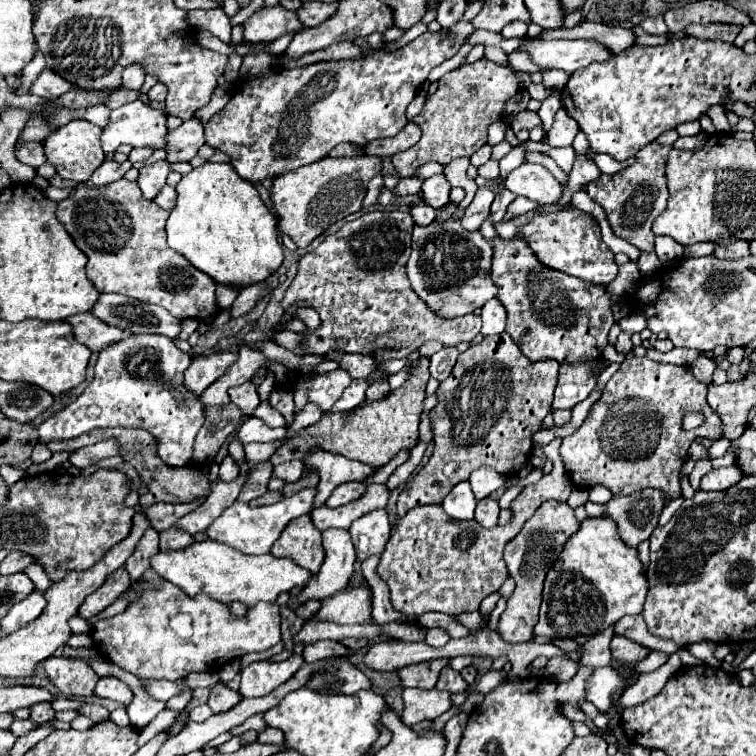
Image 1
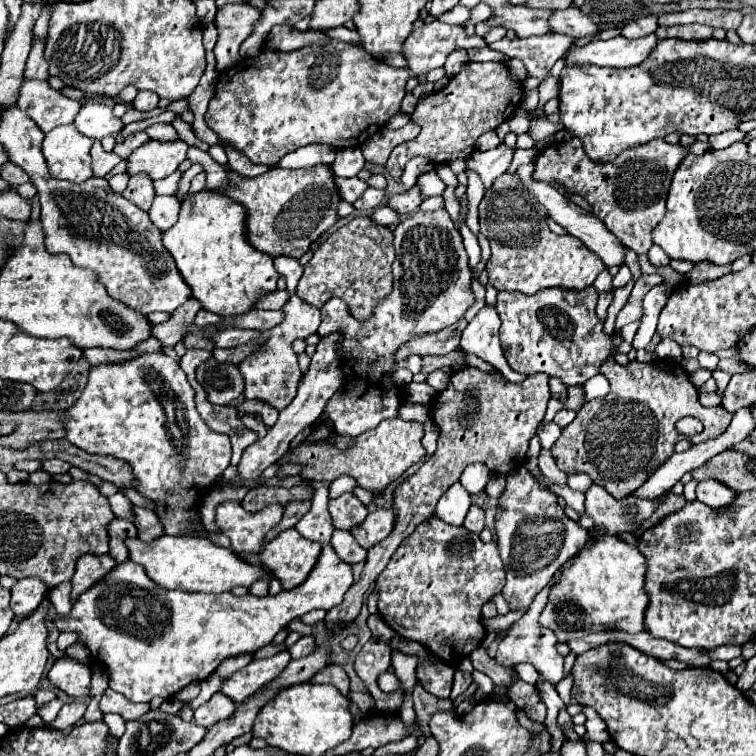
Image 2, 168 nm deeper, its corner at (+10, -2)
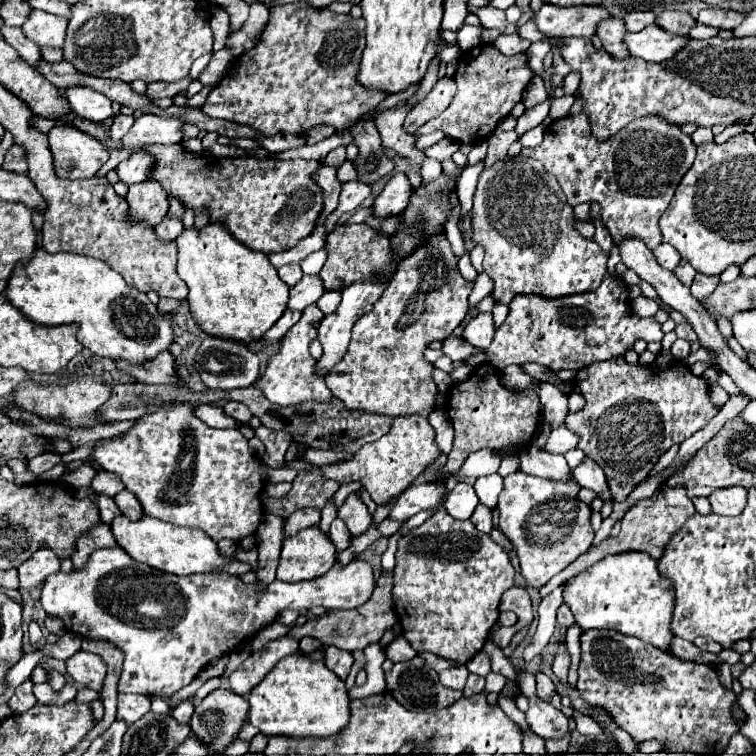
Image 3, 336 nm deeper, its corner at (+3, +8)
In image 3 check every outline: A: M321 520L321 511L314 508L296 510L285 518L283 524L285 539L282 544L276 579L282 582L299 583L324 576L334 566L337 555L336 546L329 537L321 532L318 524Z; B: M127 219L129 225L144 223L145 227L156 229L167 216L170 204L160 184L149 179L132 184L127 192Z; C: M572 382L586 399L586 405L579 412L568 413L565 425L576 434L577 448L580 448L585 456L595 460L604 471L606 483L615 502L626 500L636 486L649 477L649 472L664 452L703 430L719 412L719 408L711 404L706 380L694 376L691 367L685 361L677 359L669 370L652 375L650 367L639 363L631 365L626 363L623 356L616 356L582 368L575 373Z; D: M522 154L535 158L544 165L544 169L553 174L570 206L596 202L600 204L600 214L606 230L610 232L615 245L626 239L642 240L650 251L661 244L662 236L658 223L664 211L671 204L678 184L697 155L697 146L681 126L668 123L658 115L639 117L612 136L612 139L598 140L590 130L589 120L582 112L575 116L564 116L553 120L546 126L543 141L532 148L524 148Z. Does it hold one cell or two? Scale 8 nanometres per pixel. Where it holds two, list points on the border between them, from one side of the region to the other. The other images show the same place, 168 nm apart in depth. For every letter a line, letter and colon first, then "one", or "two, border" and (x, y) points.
A: two, border (317, 527), (310, 525), (300, 529), (293, 535), (285, 537)
B: one
C: one
D: one

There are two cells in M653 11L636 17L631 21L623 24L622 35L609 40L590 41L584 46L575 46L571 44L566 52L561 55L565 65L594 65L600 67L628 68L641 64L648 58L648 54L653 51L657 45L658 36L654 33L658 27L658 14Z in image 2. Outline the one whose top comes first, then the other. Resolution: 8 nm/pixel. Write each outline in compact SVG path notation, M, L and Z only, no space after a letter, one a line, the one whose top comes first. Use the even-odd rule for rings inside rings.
M653 11L649 14L644 14L640 17L636 17L631 21L623 24L622 26L622 36L629 40L638 40L649 34L653 34L657 31L658 27L658 14Z
M655 33L638 40L629 40L620 35L605 41L590 41L584 46L575 46L572 43L561 58L565 65L628 68L641 64L648 58L657 42L658 36Z

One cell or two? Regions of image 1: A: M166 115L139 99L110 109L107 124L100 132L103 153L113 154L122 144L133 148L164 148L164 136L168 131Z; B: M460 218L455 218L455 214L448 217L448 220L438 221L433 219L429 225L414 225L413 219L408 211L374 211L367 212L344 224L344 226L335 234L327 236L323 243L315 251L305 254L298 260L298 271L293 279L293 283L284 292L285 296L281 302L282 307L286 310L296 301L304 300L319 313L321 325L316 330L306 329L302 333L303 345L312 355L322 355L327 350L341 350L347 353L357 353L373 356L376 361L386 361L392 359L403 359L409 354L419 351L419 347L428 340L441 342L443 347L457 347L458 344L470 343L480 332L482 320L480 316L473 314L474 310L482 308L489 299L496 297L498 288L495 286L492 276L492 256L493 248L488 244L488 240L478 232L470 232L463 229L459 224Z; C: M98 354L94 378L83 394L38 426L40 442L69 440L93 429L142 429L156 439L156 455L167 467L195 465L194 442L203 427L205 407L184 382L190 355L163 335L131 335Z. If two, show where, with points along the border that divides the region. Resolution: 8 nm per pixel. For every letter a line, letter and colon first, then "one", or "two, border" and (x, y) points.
A: one
B: two, border (414, 225), (410, 233), (410, 253), (405, 262), (412, 291), (439, 318), (472, 313)
C: one

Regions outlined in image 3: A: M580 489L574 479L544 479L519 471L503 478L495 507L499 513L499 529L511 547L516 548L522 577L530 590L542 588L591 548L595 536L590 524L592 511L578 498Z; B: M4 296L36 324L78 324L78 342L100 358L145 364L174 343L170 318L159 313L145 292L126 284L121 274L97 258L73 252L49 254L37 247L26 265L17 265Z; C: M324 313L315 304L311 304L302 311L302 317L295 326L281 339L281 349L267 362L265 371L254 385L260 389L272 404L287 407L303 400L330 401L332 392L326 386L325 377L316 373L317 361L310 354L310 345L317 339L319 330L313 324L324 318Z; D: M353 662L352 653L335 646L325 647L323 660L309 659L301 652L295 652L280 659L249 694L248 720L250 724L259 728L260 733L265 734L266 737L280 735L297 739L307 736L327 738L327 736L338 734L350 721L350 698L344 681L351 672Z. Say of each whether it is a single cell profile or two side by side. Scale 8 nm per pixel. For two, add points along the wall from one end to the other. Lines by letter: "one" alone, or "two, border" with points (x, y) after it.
A: one
B: one
C: one
D: two, border (323, 660), (323, 663), (343, 681)

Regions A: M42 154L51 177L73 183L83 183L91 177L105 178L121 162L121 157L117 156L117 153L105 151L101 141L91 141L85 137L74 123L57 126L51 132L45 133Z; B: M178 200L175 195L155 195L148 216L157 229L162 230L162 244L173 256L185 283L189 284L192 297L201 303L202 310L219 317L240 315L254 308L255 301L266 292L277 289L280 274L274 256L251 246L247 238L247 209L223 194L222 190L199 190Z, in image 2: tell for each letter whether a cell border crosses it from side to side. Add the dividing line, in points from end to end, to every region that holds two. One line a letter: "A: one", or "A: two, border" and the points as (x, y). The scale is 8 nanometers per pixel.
A: two, border (93, 141), (89, 150), (92, 176)
B: two, border (180, 200), (176, 222), (162, 232)

